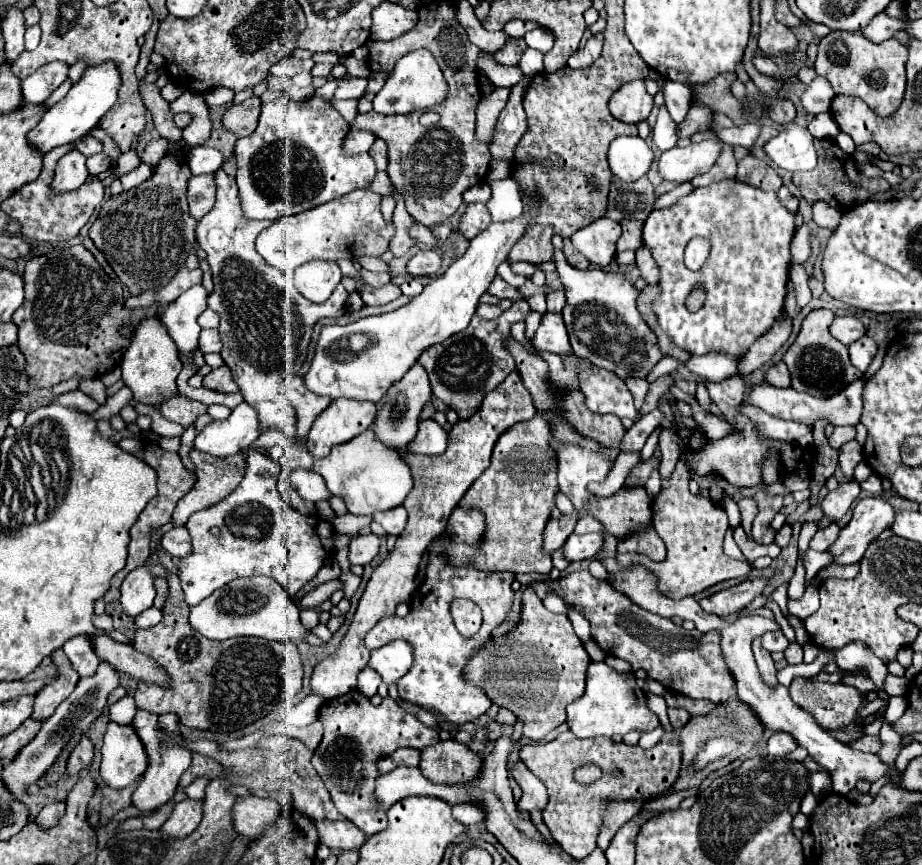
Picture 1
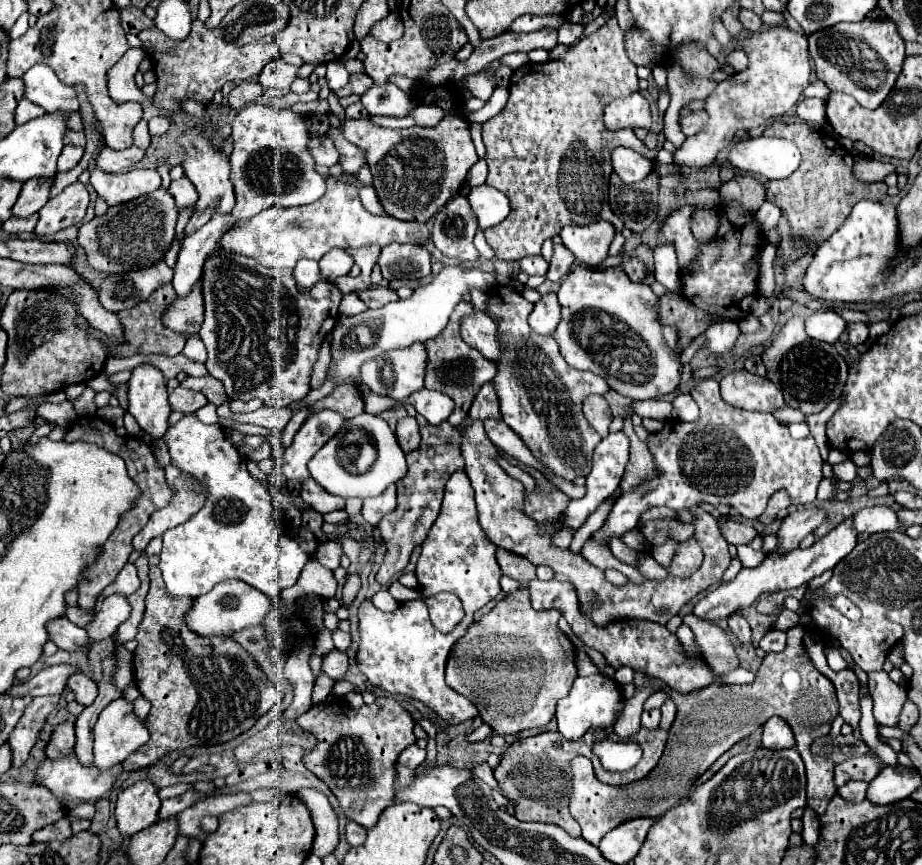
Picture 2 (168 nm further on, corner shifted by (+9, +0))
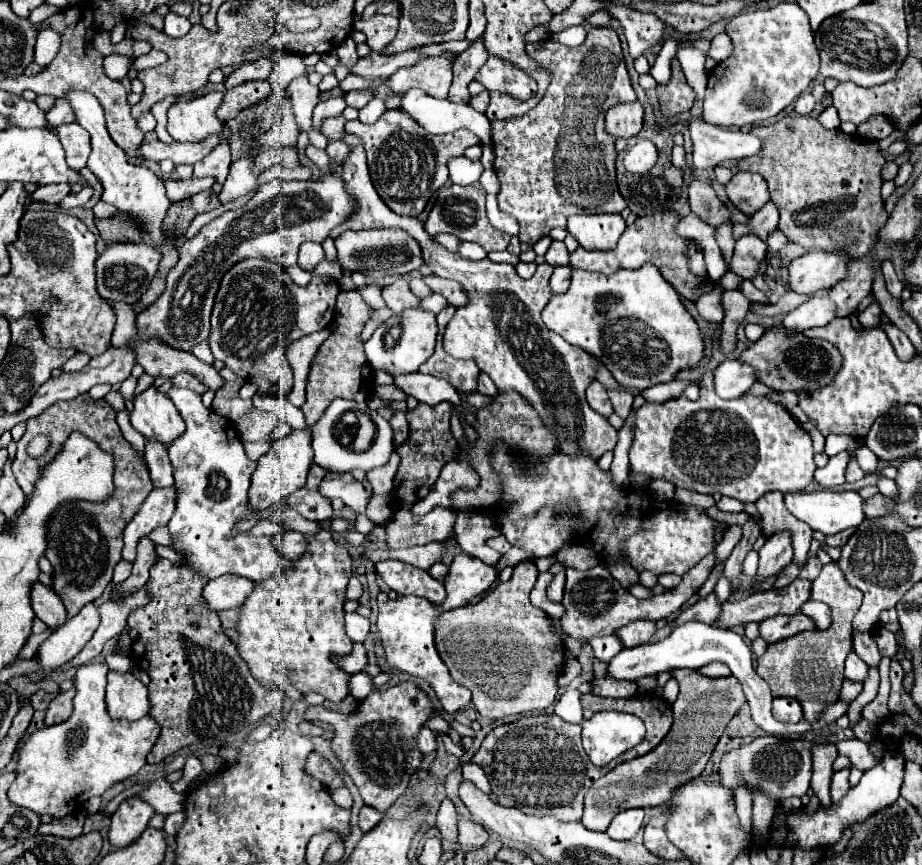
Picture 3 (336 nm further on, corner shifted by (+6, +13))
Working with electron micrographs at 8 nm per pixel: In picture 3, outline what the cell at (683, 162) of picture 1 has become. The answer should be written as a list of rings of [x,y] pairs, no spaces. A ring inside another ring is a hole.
[[[780,2],[772,8],[744,10],[726,24],[726,32],[734,42],[734,52],[724,62],[718,62],[716,68],[710,72],[704,98],[702,118],[712,126],[722,128],[730,126],[740,128],[746,124],[758,126],[768,118],[776,116],[778,112],[782,112],[788,104],[792,104],[798,98],[798,94],[802,94],[818,74],[820,54],[814,44],[814,34],[810,30],[806,12],[796,2]]]

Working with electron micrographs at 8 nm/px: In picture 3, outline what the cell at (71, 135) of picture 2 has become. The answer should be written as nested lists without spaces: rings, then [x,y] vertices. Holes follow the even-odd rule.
[[[58,100],[56,106],[46,114],[46,120],[48,120],[48,124],[50,124],[52,128],[62,126],[62,124],[70,124],[70,122],[76,122],[74,110],[70,108],[68,102],[62,102],[62,100]]]

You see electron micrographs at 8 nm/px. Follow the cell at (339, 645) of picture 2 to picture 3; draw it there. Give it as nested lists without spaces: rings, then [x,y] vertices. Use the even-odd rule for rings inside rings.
[[[346,614],[346,634],[352,642],[364,642],[370,632],[370,620],[358,614]]]

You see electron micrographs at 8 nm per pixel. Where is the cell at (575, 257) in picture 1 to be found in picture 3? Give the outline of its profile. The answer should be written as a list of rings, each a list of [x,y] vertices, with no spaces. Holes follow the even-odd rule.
[[[552,242],[550,250],[546,252],[546,262],[552,266],[568,266],[570,264],[570,254],[564,246],[564,242]]]

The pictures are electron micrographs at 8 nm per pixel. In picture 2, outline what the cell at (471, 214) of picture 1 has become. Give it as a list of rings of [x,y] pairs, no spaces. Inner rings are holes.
[[[453,197],[441,211],[435,215],[433,223],[433,243],[449,259],[457,263],[469,263],[479,259],[479,253],[473,245],[477,231],[477,217],[471,211],[467,197]]]

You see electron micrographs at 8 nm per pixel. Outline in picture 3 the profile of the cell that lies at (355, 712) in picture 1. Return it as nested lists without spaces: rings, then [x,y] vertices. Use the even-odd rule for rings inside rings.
[[[400,682],[388,690],[372,690],[352,714],[328,710],[324,706],[308,706],[304,718],[308,722],[326,722],[334,728],[330,748],[342,762],[344,772],[354,780],[364,804],[386,812],[406,790],[412,774],[420,766],[422,754],[416,746],[416,734],[436,710],[432,702],[412,682]]]

